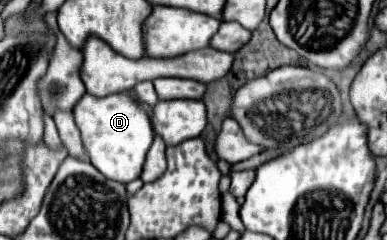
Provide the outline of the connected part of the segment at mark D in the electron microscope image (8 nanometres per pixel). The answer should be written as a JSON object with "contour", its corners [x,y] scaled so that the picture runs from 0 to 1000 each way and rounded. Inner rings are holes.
{"contour":[[[222,388],[191,446],[191,496],[212,554],[212,596],[233,679],[269,738],[315,763],[336,763],[362,738],[377,638],[388,629],[398,579],[398,538],[382,479],[346,413],[336,413],[326,388],[295,388],[279,404],[243,404]]]}

